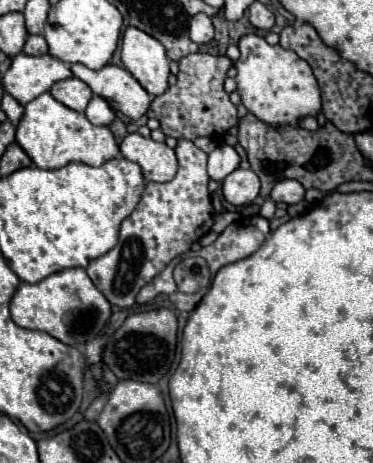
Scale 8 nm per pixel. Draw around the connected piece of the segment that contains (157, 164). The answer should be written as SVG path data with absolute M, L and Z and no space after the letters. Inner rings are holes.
M130 133L120 143L120 151L126 159L142 167L142 175L146 181L166 183L176 175L176 153L166 143Z

